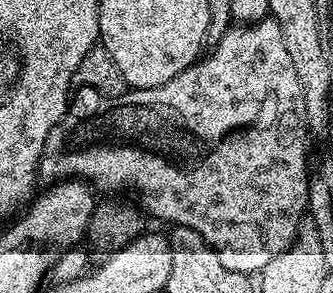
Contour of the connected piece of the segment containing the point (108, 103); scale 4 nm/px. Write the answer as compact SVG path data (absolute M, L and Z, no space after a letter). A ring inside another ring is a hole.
M266 18L266 19L264 19L264 20L258 20L258 21L257 21L257 23L256 23L256 24L247 24L247 25L244 25L244 26L233 26L233 27L230 27L230 29L229 29L229 31L227 31L227 32L225 32L225 33L223 33L223 35L221 35L221 37L220 37L220 38L219 38L219 42L218 42L218 43L217 43L217 44L215 44L215 45L212 45L212 48L211 48L211 51L213 51L213 53L211 53L211 54L210 54L210 56L208 56L208 54L205 54L205 55L202 55L202 56L201 56L201 57L200 57L200 59L198 59L198 61L197 61L197 63L196 63L196 64L192 64L192 66L191 66L191 67L190 67L190 68L188 68L188 69L187 69L187 70L183 70L183 71L182 71L182 72L181 72L181 73L179 73L179 75L178 75L178 76L176 76L176 77L175 77L175 78L171 78L171 82L163 82L163 86L155 86L155 87L154 87L154 88L129 88L129 89L128 89L128 90L127 90L127 91L126 91L126 92L124 92L124 93L123 93L123 94L119 94L119 95L118 95L118 96L104 96L104 95L103 95L103 94L99 94L99 93L98 93L98 92L96 92L96 91L95 91L95 90L91 90L91 89L90 89L90 88L77 88L77 89L76 89L76 92L75 92L75 95L74 95L74 96L73 96L73 97L72 97L72 100L71 100L71 103L70 103L70 104L69 104L69 105L68 105L68 107L66 107L66 109L65 109L65 117L63 117L63 119L62 119L62 120L60 120L60 121L59 121L59 122L58 122L58 124L57 124L57 125L56 125L56 126L54 126L54 128L53 128L53 129L52 129L52 130L51 130L51 134L47 134L47 138L46 138L46 139L45 139L45 141L44 141L44 142L43 142L43 154L42 154L42 155L41 155L41 163L40 163L40 165L39 165L39 172L40 172L40 175L42 175L42 174L43 174L43 175L45 175L45 176L50 176L50 177L49 177L49 178L48 178L48 179L49 179L49 180L50 180L50 181L53 181L53 182L56 182L56 181L59 181L59 180L68 180L68 179L70 179L70 178L76 178L76 179L79 179L79 180L84 180L84 181L85 181L85 183L86 183L86 184L88 184L88 185L90 185L90 186L92 186L92 187L93 187L93 188L94 188L94 189L96 189L96 191L97 191L97 192L98 192L98 193L101 193L101 192L105 192L105 193L101 193L101 194L129 194L129 193L125 193L125 192L134 192L134 194L135 194L135 195L137 195L137 197L135 197L135 200L136 200L136 203L137 203L137 204L138 204L138 205L140 205L140 207L141 207L141 208L142 208L142 209L144 209L144 211L145 211L145 212L146 212L146 213L148 213L148 215L149 215L149 216L150 216L150 217L152 217L152 216L151 216L151 215L153 215L153 216L154 216L154 218L155 218L155 219L157 219L157 220L166 220L166 222L167 222L167 223L169 223L169 226L180 226L180 227L182 227L182 228L190 228L190 229L191 229L191 230L195 230L195 231L196 231L196 232L198 232L198 233L199 233L199 234L200 234L200 235L201 235L201 237L202 237L202 238L203 238L203 239L205 239L205 241L206 241L206 242L207 242L207 243L209 243L209 246L210 246L210 248L214 248L214 249L215 249L215 250L216 250L216 252L218 252L218 254L220 254L220 255L221 255L221 261L222 261L222 262L223 262L223 266L227 266L227 270L231 270L231 271L232 271L232 272L244 272L244 273L246 273L246 274L259 274L259 273L261 273L261 272L262 272L262 271L263 271L263 270L264 270L264 268L265 268L265 267L266 267L266 266L267 266L267 264L268 264L268 263L269 263L269 262L271 262L271 261L272 261L272 260L274 260L274 259L275 259L275 258L279 258L279 254L283 254L283 250L287 250L287 249L288 249L288 248L290 248L290 247L291 247L291 246L292 246L292 244L293 244L293 241L294 241L294 240L296 240L296 238L297 238L297 230L298 230L298 228L300 228L300 227L301 227L301 222L302 222L302 219L303 219L303 217L304 217L304 216L305 216L305 215L306 215L306 212L307 212L307 209L308 209L308 206L309 206L309 178L310 178L310 173L309 173L309 172L308 172L308 171L306 171L306 172L304 172L304 170L303 170L303 169L301 169L301 163L303 163L303 162L304 162L304 160L305 160L305 136L306 136L306 137L307 137L307 129L306 129L306 126L305 126L305 111L304 111L304 110L303 110L303 90L302 90L302 89L301 89L301 87L300 87L300 86L299 86L299 77L297 77L297 76L296 76L296 75L295 75L295 66L291 66L291 58L290 58L290 57L289 57L289 55L288 55L288 54L287 54L287 45L285 45L285 44L284 44L284 43L283 43L283 34L282 34L282 33L281 33L281 31L280 31L280 30L279 30L279 26L278 26L278 25L277 25L277 21L276 21L276 20L274 20L274 19L272 19L272 18ZM219 74L231 74L231 76L233 76L233 74L241 74L241 92L221 92L221 94L219 94L219 92L205 92L205 88L209 88L209 84L211 84L211 82L213 82L213 78L219 78ZM153 100L157 100L157 102L169 102L169 104L173 104L173 106L175 106L175 108L179 108L179 110L181 110L181 114L185 114L185 116L127 116L127 114L129 114L129 112L131 112L131 102L135 102L135 104L141 104L141 102L153 102Z

